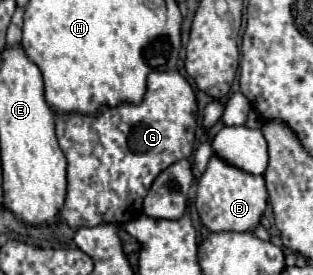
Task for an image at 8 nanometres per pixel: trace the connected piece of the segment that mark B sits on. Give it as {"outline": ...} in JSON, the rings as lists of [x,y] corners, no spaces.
{"outline":[[[213,155],[207,163],[203,177],[197,183],[195,207],[201,223],[213,231],[253,231],[261,223],[261,215],[267,207],[267,187],[261,175],[249,175],[237,167],[227,165],[223,159]]]}

